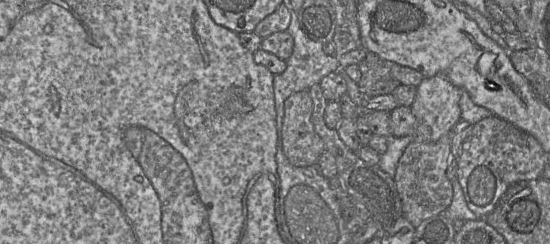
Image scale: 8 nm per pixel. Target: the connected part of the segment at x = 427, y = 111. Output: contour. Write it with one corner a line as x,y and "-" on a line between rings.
442,76
424,78
417,87
416,97
411,106
414,115
413,138
417,141
433,143
447,134
452,134
455,125
461,120
459,100
461,89

